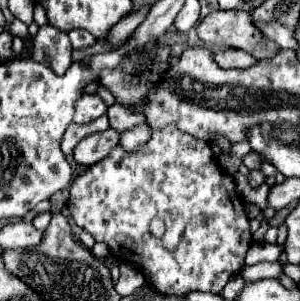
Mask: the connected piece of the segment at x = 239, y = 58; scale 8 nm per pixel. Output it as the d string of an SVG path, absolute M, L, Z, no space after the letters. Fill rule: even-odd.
M225 48L221 52L215 52L215 58L221 68L249 68L249 66L257 64L257 60L253 56L249 56L247 52L235 50L235 48Z

